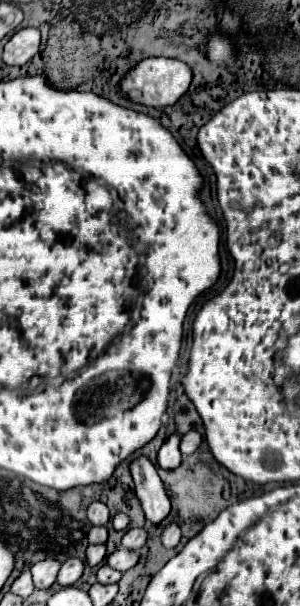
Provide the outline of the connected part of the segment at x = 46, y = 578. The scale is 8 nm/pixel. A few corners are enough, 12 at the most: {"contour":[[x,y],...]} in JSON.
{"contour":[[54,558],[34,564],[34,586],[50,588],[60,562]]}

